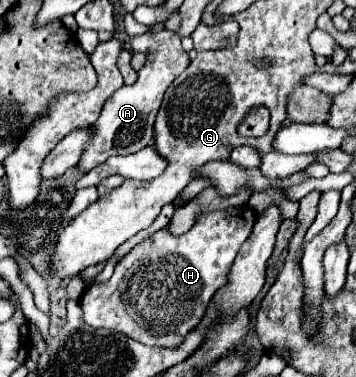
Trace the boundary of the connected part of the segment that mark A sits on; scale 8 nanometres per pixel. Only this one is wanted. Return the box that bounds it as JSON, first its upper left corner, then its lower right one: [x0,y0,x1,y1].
[77,23,189,173]

